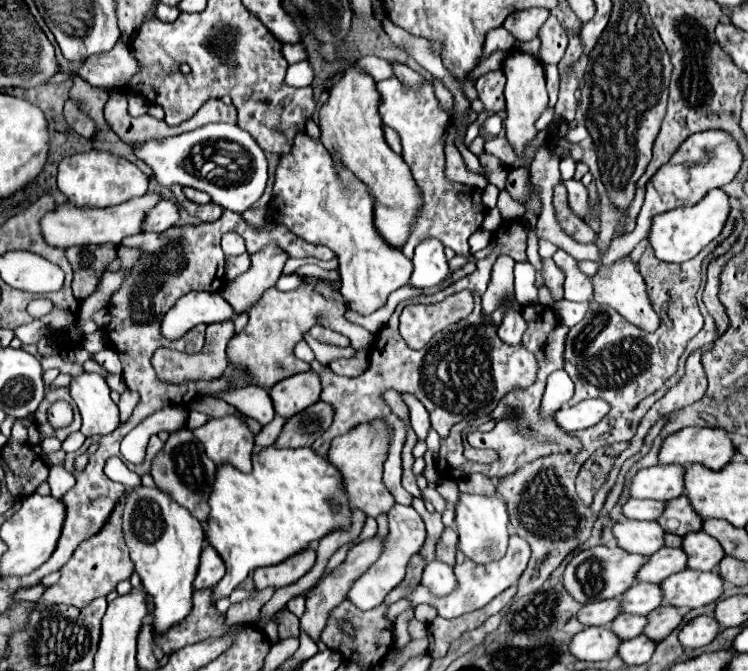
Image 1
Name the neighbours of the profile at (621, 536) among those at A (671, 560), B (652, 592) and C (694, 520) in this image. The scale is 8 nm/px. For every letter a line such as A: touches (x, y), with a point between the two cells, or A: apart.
A: touches (656, 550)
B: apart
C: touches (660, 525)

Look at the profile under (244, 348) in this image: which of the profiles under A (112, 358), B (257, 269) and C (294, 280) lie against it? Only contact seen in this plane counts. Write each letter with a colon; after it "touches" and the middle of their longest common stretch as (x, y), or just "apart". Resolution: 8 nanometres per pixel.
A: apart
B: touches (261, 297)
C: touches (289, 289)

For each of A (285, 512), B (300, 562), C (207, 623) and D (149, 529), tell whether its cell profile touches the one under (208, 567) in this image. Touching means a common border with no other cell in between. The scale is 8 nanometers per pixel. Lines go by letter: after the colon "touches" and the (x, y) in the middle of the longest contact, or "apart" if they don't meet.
A: touches (223, 562)
B: apart
C: touches (203, 588)
D: touches (197, 567)

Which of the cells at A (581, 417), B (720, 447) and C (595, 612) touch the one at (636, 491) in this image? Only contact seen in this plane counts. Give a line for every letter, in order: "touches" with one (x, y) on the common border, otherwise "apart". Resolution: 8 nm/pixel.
A: apart
B: touches (673, 463)
C: apart

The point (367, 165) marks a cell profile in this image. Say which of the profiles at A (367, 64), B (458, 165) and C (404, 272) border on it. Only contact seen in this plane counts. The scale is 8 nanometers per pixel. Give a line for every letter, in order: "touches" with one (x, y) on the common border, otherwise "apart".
A: touches (365, 72)
B: apart
C: touches (367, 190)

